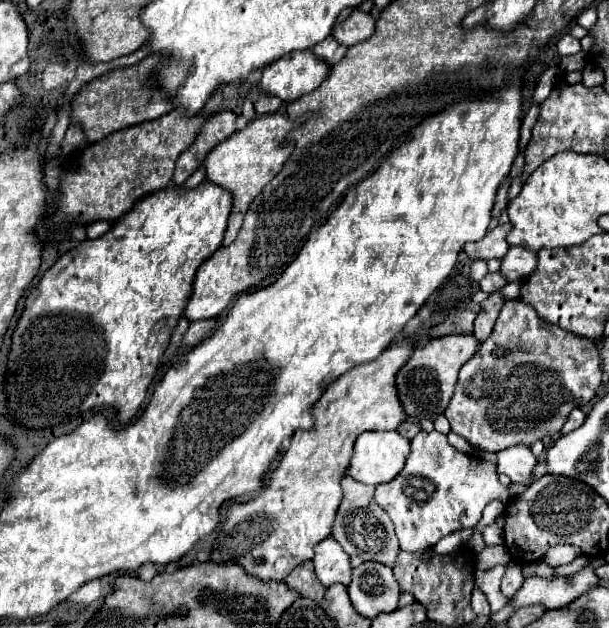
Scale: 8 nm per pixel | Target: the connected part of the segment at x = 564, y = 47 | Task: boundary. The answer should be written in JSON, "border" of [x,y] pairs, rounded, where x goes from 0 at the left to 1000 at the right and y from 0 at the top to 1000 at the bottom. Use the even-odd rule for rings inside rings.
{"border":[[[928,56],[928,59],[921,59],[921,65],[915,68],[915,78],[918,78],[921,88],[941,88],[941,84],[954,81],[954,68],[951,68],[951,62],[944,62],[944,59],[938,59],[938,56]]]}

